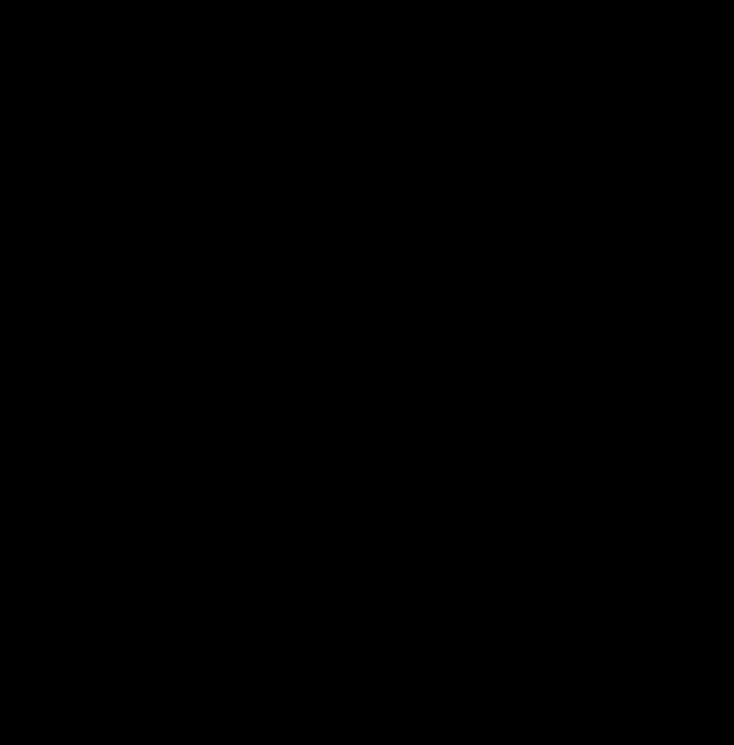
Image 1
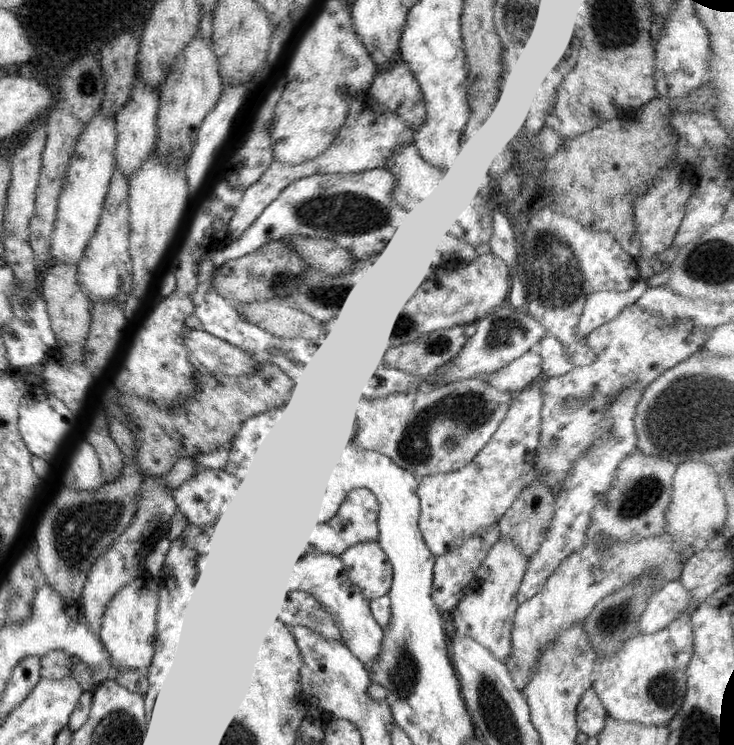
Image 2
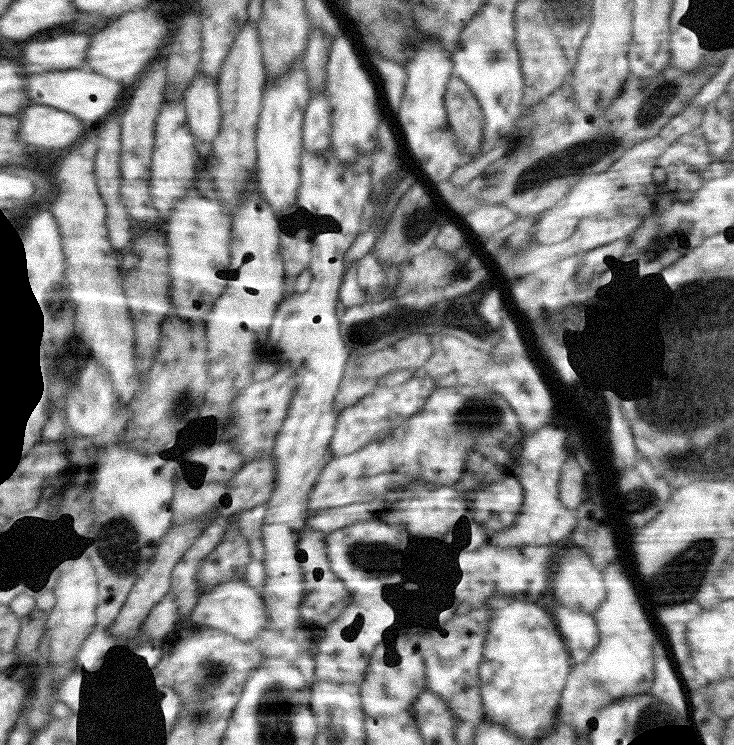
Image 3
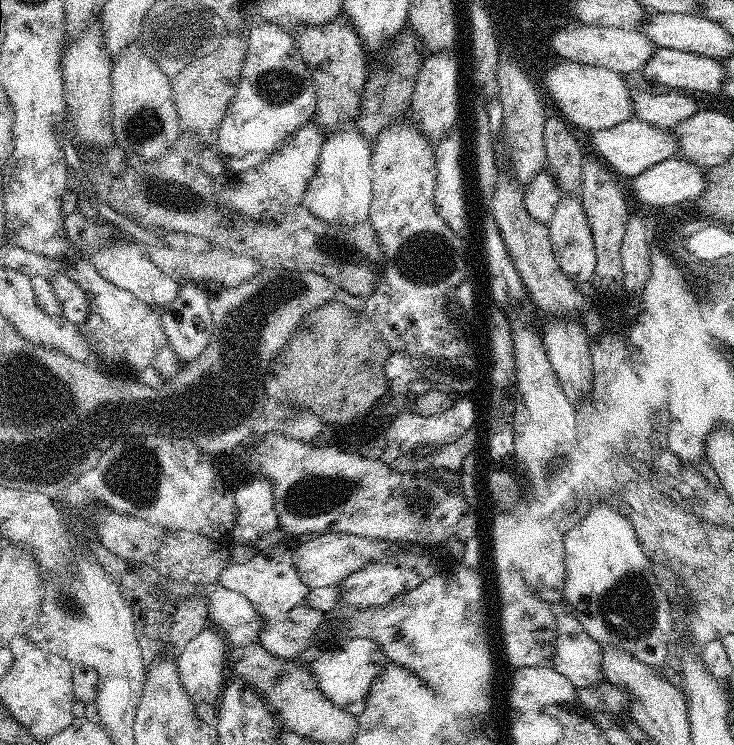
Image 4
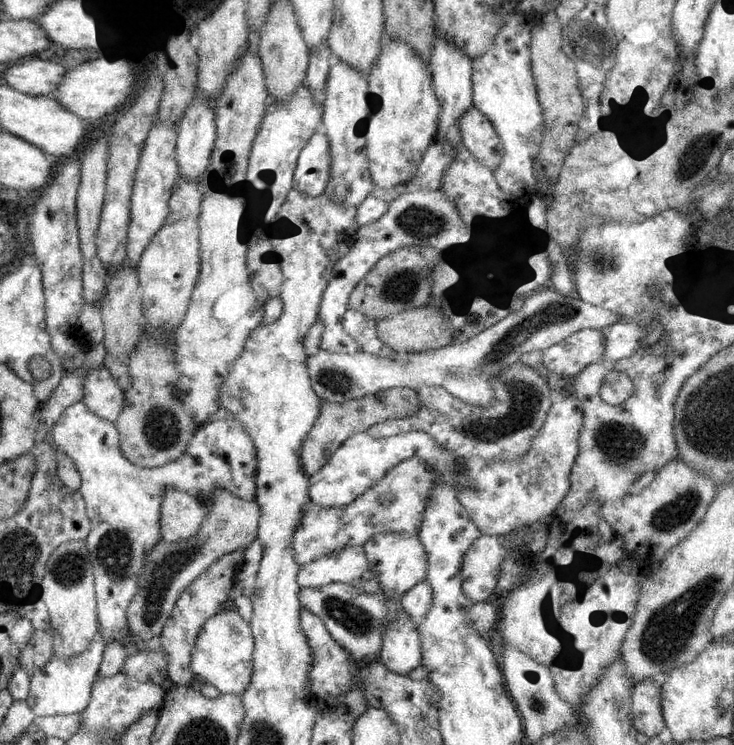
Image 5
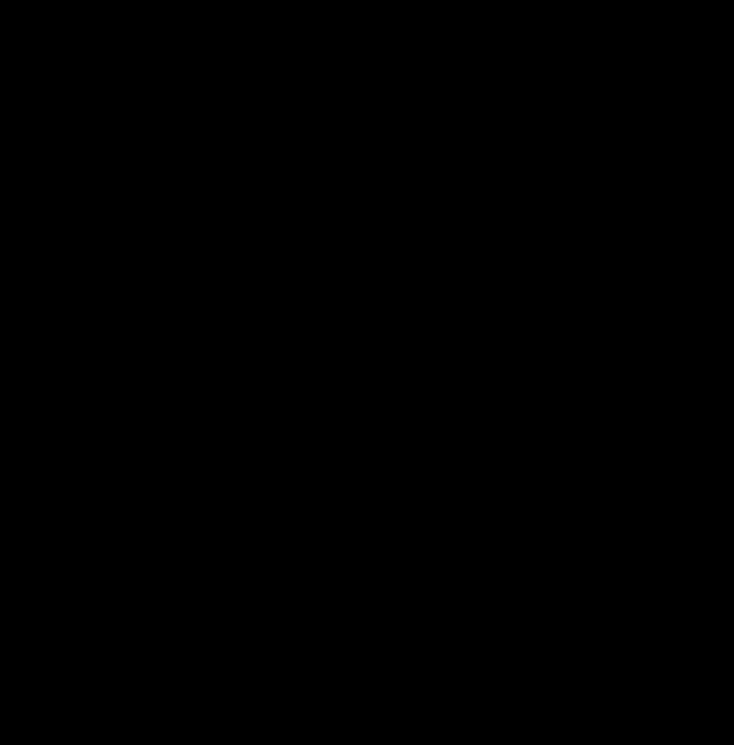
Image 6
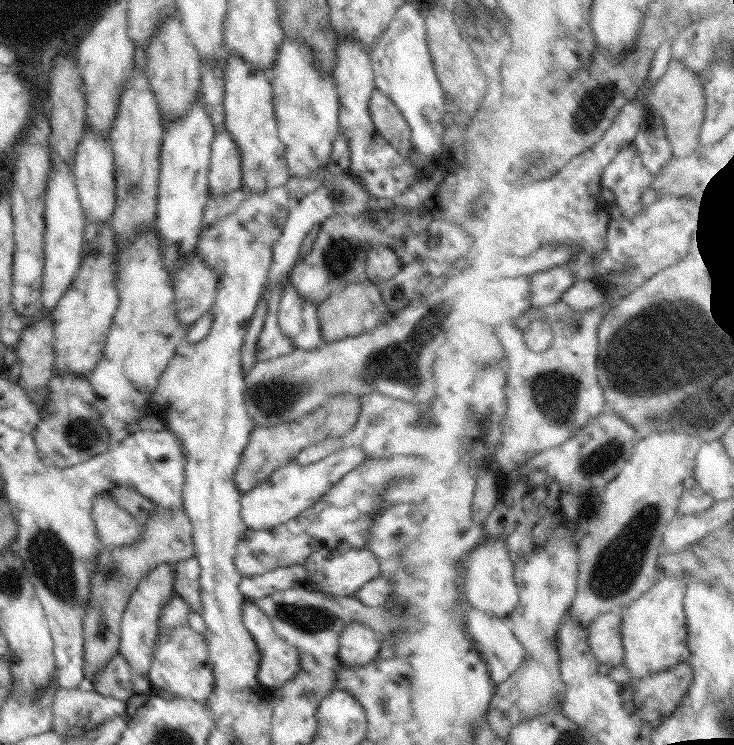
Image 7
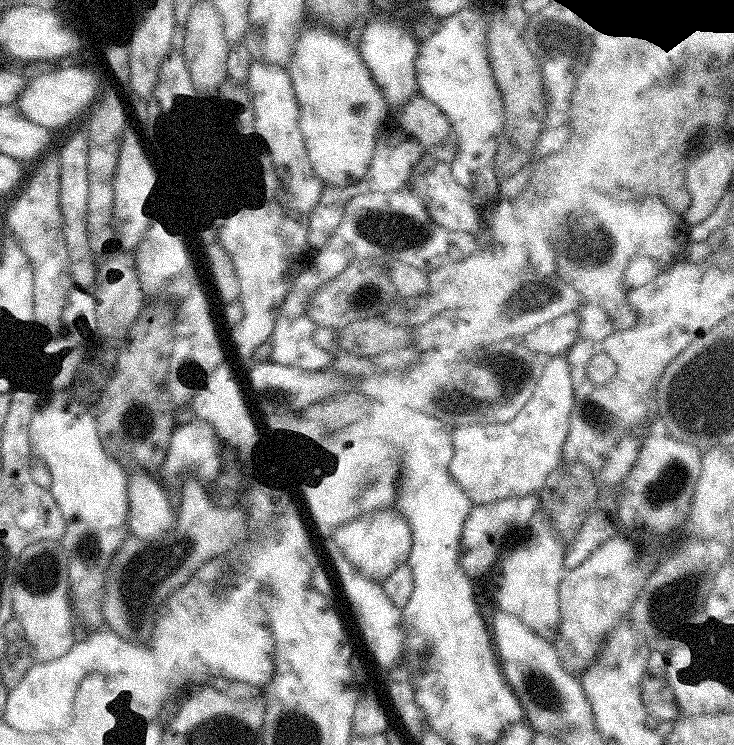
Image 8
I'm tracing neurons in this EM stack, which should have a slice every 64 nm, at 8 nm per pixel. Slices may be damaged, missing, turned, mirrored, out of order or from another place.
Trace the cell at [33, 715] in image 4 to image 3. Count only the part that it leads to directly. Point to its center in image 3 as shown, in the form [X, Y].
[719, 638]

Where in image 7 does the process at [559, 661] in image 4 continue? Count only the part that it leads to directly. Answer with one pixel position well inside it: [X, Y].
[113, 681]

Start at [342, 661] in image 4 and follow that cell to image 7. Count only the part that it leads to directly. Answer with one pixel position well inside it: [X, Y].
[359, 646]

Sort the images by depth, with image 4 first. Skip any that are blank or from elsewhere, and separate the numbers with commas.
4, 3, 7, 5, 8, 2

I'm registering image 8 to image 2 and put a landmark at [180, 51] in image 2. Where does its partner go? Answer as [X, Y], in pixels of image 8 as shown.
[159, 49]

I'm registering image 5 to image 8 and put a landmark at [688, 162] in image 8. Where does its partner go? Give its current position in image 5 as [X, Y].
[691, 178]

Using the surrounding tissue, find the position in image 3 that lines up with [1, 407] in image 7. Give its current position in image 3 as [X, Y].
[105, 332]

